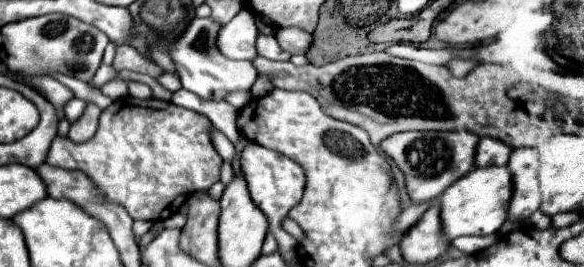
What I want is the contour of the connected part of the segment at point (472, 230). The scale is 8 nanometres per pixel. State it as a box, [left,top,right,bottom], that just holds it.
[441,166,511,242]

